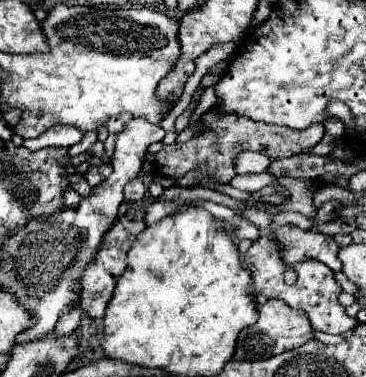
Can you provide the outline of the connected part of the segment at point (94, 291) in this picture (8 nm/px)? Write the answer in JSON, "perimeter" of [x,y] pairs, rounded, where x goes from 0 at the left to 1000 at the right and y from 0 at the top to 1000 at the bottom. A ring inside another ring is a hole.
{"perimeter":[[[358,538],[352,554],[342,560],[336,576],[325,576],[314,592],[309,592],[309,607],[292,613],[292,629],[281,629],[281,650],[265,671],[265,682],[249,692],[249,703],[238,703],[232,724],[227,724],[227,751],[221,751],[221,820],[265,846],[265,841],[281,841],[287,836],[287,820],[292,820],[292,804],[303,798],[309,788],[309,767],[314,767],[314,751],[325,740],[325,729],[347,714],[347,698],[342,698],[342,676],[347,676],[347,660],[358,655],[369,623],[396,602],[396,554],[380,549],[374,538]]]}

